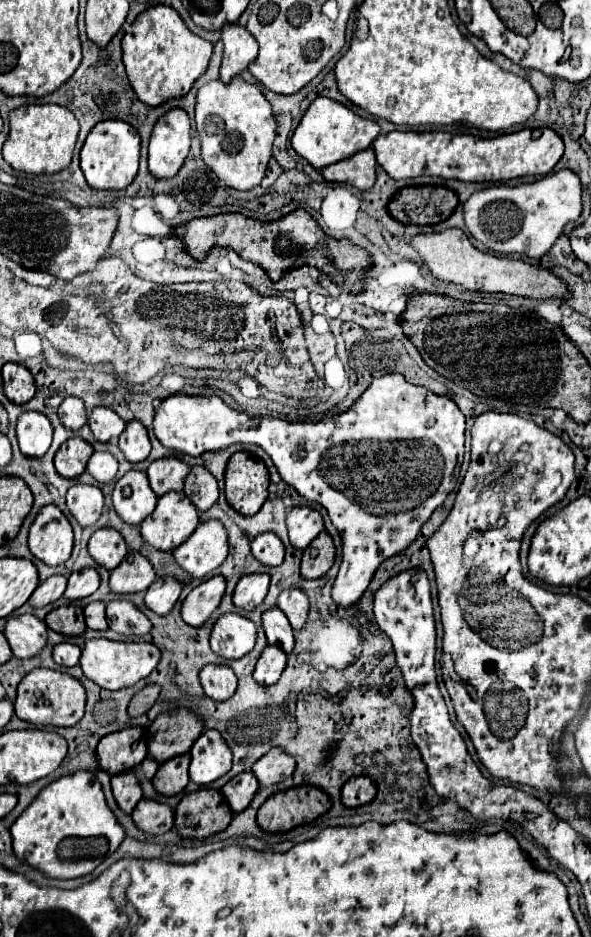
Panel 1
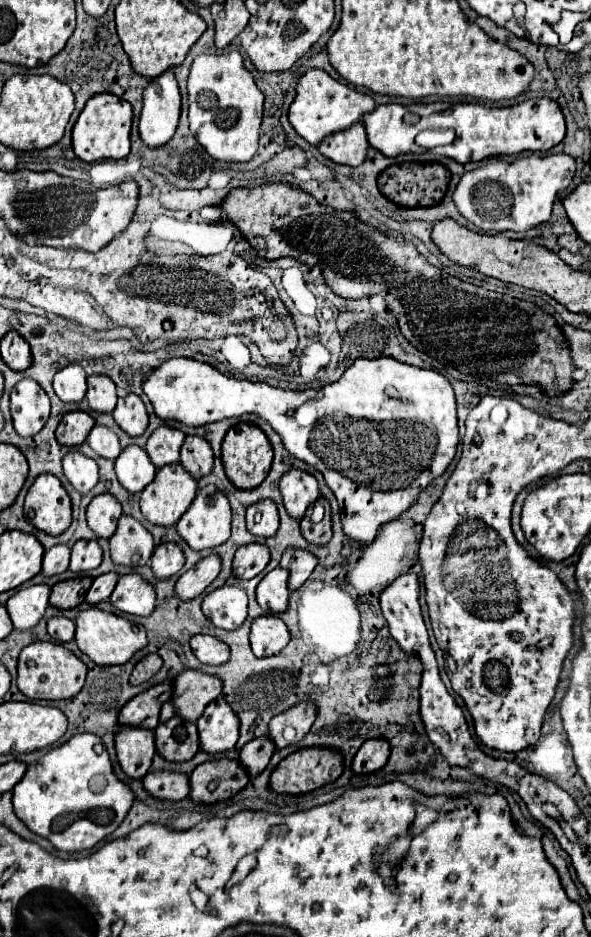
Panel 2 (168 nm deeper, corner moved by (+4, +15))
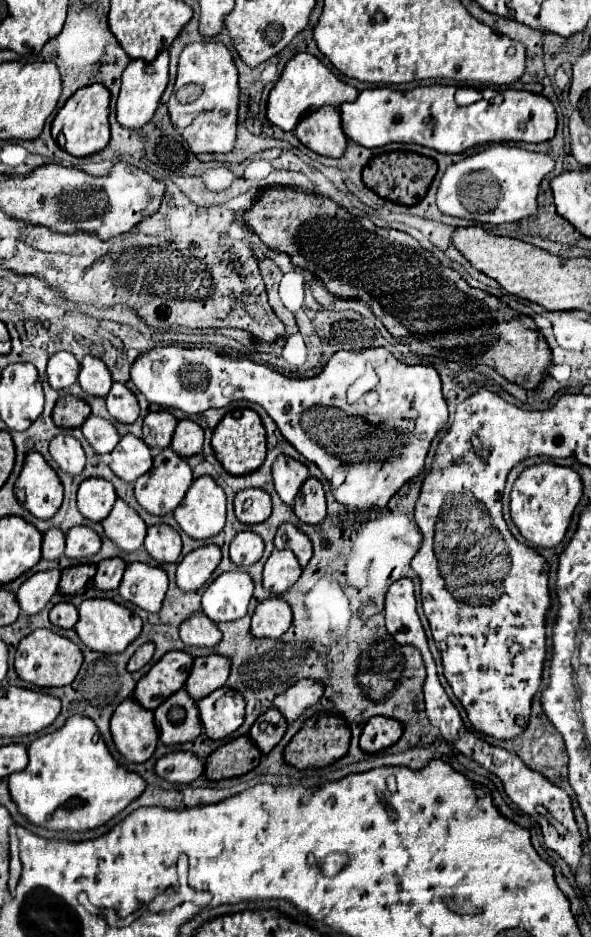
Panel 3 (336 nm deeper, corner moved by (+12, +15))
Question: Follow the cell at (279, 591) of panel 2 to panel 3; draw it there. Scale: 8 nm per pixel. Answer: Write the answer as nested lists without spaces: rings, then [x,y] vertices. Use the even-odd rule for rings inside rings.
[[[273,550],[269,560],[265,562],[263,570],[263,586],[265,590],[273,590],[277,594],[285,592],[289,586],[293,586],[303,568],[299,566],[297,556],[291,550]]]

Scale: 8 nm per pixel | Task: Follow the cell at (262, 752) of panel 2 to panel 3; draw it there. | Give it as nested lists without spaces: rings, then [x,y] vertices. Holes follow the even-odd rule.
[[[271,706],[263,716],[259,716],[259,720],[253,724],[251,732],[249,732],[249,738],[261,748],[261,752],[271,752],[279,740],[283,738],[287,730],[287,720],[283,720],[281,712]]]

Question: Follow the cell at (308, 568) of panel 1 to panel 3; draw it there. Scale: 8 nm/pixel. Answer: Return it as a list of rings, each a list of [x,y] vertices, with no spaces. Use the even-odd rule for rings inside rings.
[[[309,476],[303,482],[303,486],[295,498],[293,508],[295,508],[297,518],[307,522],[307,524],[319,524],[323,520],[323,516],[325,516],[325,492],[323,492],[323,486],[317,478]]]

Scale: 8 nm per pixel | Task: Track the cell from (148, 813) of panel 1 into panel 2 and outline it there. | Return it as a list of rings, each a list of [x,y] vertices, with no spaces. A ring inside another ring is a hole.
[[[149,772],[143,778],[143,788],[155,800],[179,802],[189,794],[189,778],[175,772]]]

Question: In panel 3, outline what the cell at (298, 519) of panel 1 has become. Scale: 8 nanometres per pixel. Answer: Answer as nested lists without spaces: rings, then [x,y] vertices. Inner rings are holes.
[[[279,456],[273,462],[273,482],[275,490],[281,496],[285,504],[293,504],[293,498],[297,496],[303,480],[309,476],[309,470],[303,462],[293,460],[289,456]]]

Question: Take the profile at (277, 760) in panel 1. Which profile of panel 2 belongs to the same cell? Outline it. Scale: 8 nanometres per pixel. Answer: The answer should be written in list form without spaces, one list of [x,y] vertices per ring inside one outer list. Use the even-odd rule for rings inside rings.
[[[297,704],[295,708],[289,708],[269,722],[269,732],[271,742],[275,744],[277,750],[283,750],[287,746],[297,744],[309,730],[315,720],[315,706],[309,704]]]

